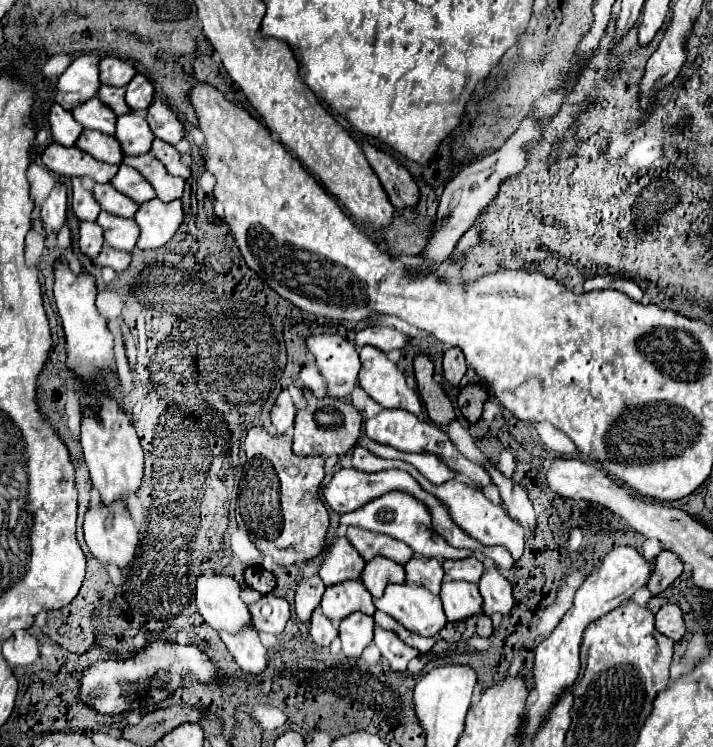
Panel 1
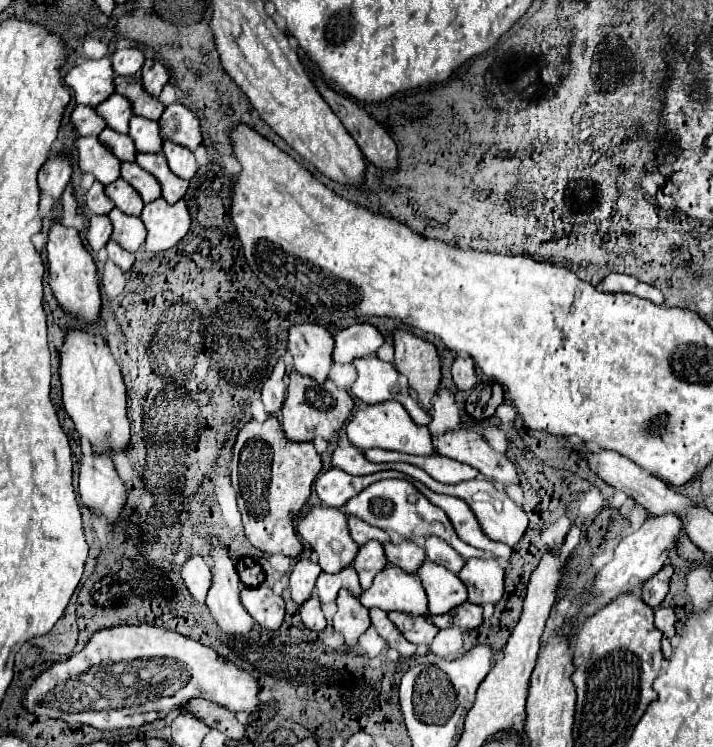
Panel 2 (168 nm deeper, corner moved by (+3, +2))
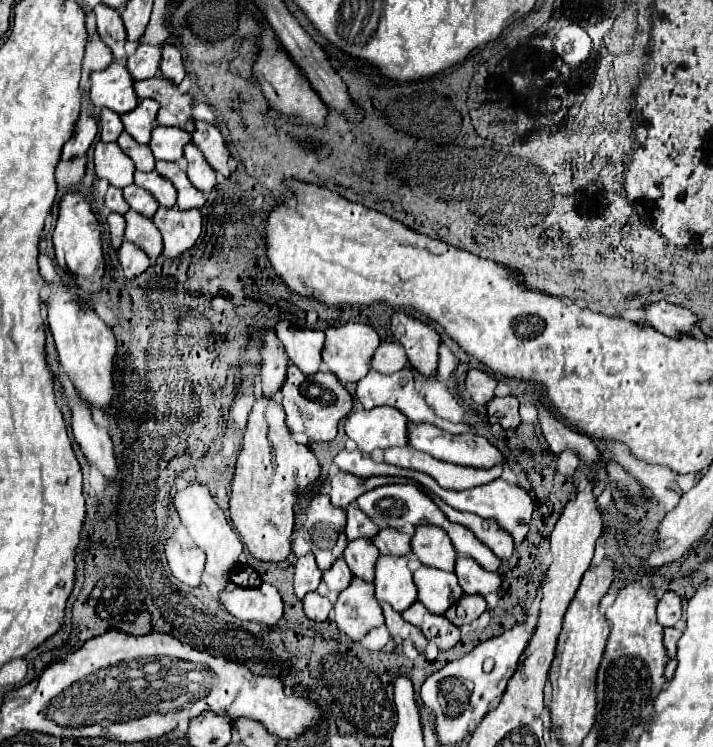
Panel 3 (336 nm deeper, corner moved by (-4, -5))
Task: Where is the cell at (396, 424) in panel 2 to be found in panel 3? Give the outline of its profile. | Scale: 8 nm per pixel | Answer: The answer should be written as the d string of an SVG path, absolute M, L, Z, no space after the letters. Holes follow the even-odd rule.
M371 408L371 410L357 410L345 418L345 434L357 442L357 448L365 454L381 448L393 446L407 446L407 416L395 408Z

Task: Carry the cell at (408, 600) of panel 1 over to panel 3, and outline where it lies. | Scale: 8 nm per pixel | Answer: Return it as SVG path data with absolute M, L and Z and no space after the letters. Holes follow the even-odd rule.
M381 554L375 564L375 596L379 602L389 602L397 612L407 610L417 600L417 588L407 562L407 556L387 558ZM405 578L409 586L405 586Z

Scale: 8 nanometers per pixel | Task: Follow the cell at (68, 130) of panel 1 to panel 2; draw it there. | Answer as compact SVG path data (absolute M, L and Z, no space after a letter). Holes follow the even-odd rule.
M78 105L78 107L74 107L74 111L70 113L70 125L72 125L72 131L74 131L78 137L98 135L98 133L106 127L104 119L96 115L94 107L88 107L88 105Z

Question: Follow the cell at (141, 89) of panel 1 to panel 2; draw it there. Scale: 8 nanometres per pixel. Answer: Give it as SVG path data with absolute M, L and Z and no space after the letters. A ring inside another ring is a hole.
M146 59L144 67L142 67L142 87L148 95L158 97L162 87L168 83L168 71L164 69L162 63Z

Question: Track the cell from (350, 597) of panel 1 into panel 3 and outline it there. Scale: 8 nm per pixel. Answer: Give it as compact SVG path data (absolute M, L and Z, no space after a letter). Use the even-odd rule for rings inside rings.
M337 558L333 564L331 564L331 570L325 570L323 572L323 580L327 582L327 586L333 590L333 592L341 592L343 588L349 586L353 574L347 566L347 562L343 558Z

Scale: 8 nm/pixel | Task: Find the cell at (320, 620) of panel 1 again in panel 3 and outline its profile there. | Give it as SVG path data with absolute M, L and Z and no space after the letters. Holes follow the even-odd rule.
M317 592L305 594L305 598L303 598L303 610L311 620L317 620L317 622L327 620L331 608L333 608L333 604L327 598L319 596Z

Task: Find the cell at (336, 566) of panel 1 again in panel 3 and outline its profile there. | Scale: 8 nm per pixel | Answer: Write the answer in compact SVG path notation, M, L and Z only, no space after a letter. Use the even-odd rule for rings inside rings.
M317 494L311 498L303 528L321 572L343 556L347 546L345 510L331 506L327 494Z

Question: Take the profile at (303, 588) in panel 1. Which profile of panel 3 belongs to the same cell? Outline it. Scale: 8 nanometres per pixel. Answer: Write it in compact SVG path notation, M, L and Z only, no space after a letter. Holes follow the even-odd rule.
M311 552L305 554L305 556L301 556L295 562L293 582L295 582L295 596L297 598L303 598L307 592L317 590L317 586L321 582L321 570L317 568L315 556Z

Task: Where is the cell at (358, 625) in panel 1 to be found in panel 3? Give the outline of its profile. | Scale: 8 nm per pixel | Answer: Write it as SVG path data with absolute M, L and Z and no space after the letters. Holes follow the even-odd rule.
M353 576L347 590L335 602L335 622L351 640L361 640L369 630L385 624L381 604L375 598L375 584Z

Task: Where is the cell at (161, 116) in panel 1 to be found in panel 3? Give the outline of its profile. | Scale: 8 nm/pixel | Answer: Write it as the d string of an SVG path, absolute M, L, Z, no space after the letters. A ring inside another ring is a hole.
M195 122L195 132L193 132L193 144L199 146L199 150L205 154L207 162L221 172L225 178L231 176L231 170L227 166L229 162L229 150L227 144L221 136L221 132L209 124L209 122Z

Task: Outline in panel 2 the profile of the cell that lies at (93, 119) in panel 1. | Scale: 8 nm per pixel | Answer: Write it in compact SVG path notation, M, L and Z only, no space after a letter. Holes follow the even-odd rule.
M110 95L104 103L96 107L96 113L106 121L108 127L112 127L118 133L128 133L128 119L132 117L130 101L122 95Z

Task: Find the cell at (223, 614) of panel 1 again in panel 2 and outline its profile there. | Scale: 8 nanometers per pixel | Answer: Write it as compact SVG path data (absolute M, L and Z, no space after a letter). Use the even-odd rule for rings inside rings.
M200 555L188 557L186 563L182 565L182 577L184 577L184 583L186 583L188 591L192 593L192 597L200 605L204 605L208 587L212 583L212 573L210 573L210 567L204 563L204 559Z

